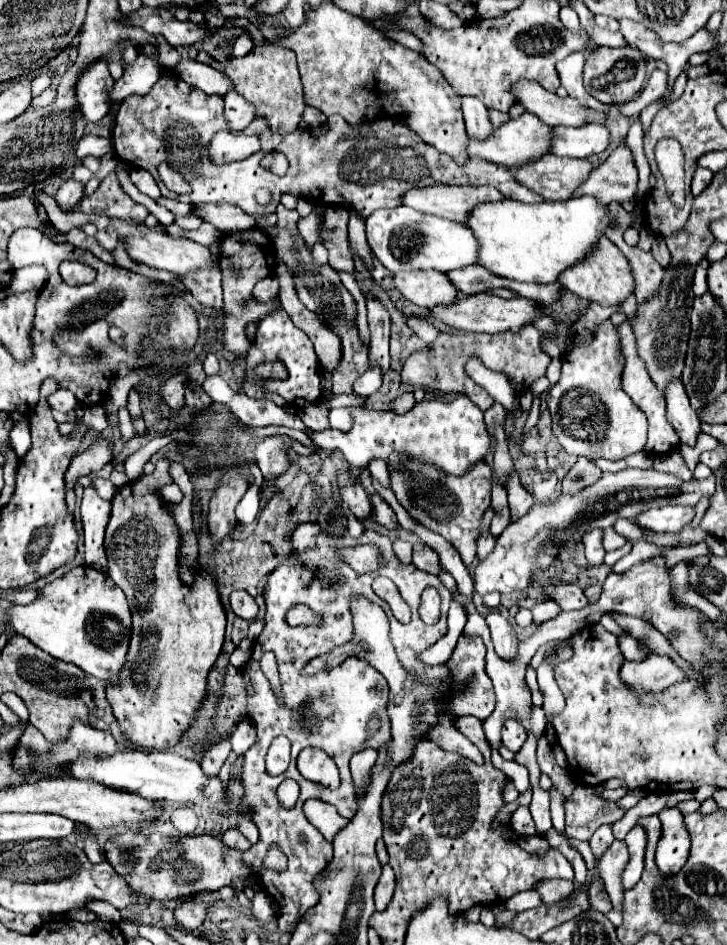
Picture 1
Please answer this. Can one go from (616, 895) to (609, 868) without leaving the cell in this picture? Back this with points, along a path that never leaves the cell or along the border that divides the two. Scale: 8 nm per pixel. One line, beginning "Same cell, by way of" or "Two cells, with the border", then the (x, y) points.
Same cell, by way of (610, 882)

